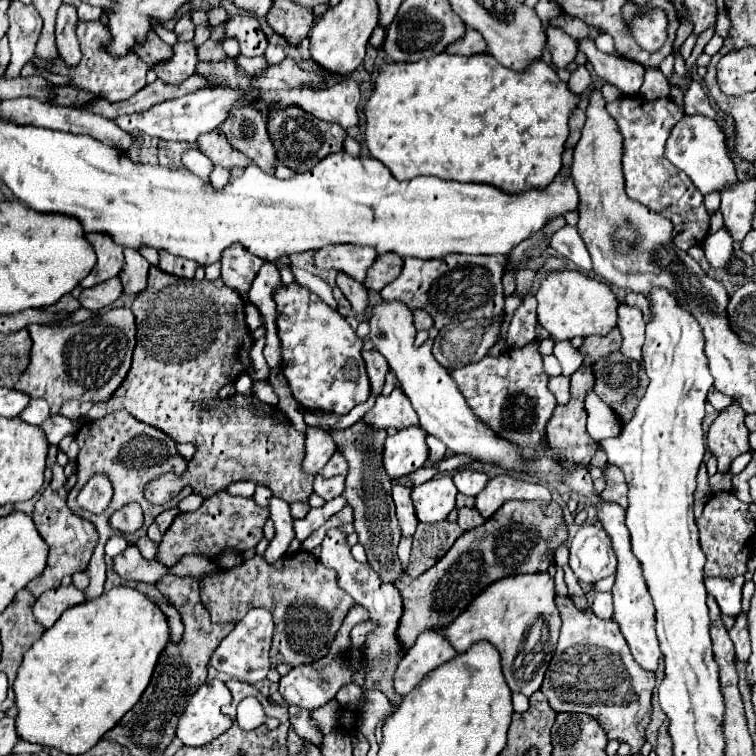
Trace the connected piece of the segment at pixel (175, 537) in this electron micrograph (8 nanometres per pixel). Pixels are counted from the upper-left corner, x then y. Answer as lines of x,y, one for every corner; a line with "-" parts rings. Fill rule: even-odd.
217,492
211,498
203,500
199,510
179,514
173,520
159,544
159,552
155,558
165,566
173,566
183,554
205,554
213,558
227,548
237,548
239,552
245,552
249,548
255,548
263,540
263,524
267,518
269,510
259,508
253,498
239,498
227,492

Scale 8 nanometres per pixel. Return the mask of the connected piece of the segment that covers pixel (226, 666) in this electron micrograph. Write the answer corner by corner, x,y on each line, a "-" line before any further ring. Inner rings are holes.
251,608
243,620
235,624
235,628
221,640
217,650
211,656
211,666
219,672
229,674
235,680
257,684
261,682
269,672
269,646
273,636
273,616
265,608

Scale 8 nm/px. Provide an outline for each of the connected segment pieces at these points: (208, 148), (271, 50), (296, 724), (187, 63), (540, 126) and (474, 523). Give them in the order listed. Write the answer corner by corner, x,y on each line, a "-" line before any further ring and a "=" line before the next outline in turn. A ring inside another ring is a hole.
217,130
199,136
197,144
215,166
221,166
225,170
245,170
251,164
251,160
245,154
233,150
227,144
227,140
221,134
217,134
=
269,46
267,48
267,52
265,52
265,60
269,62
269,64
279,64
281,60
285,60
285,50
283,50
283,46
=
289,706
289,720
299,738
307,738
315,746
321,746
323,738
319,738
319,734
317,734
317,724
313,724
309,720
309,712
305,712
303,708
297,708
297,706
=
177,42
173,46
173,56
169,60
163,60
163,62
151,66
151,70
165,84
181,84
181,80
187,80
191,74
195,74
195,64
197,64
195,44
=
489,52
479,54
479,56
437,54
433,58
419,60
413,64
399,62
399,64
387,64
381,68
381,72
375,80
373,96
365,104
365,118
367,118
365,144
371,152
371,156
381,160
397,180
411,180
415,176
425,174
425,176
437,176
437,178
445,178
445,180
459,180
459,182
485,182
485,184
493,184
505,192
521,192
527,188
545,188
551,184
551,180
561,170
561,156
563,156
565,140
569,136
567,122
569,122
569,116
573,114
573,110
579,106
579,102
581,102
581,96
573,94
569,90
567,82
563,82
541,58
531,60
523,72
515,72
515,70
509,70
503,64
499,64
495,60
495,56
=
459,508
459,520
457,524
463,528
463,530
471,530
471,528
477,528
485,522
483,516
477,514
475,508

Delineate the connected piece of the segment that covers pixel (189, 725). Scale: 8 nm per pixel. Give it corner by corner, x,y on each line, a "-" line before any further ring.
217,678
205,682
189,700
177,726
177,738
185,746
203,746
221,736
231,728
231,718
221,712
225,704
231,704
225,682

